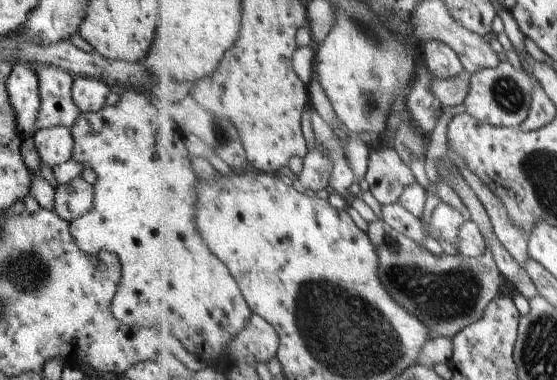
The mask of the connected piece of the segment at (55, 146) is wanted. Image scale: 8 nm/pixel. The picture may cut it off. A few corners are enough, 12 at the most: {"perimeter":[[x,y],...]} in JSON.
{"perimeter":[[67,127],[32,134],[38,157],[50,168],[69,160]]}

